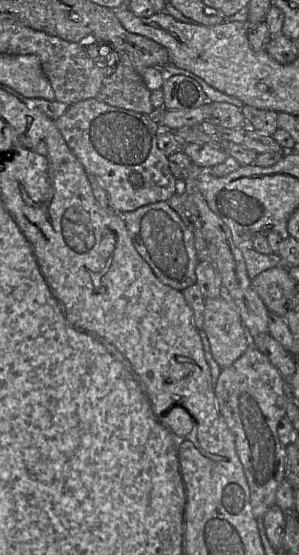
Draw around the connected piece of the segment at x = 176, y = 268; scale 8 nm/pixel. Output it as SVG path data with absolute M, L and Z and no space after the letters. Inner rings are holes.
M159 201L119 214L126 223L135 249L163 284L181 292L196 284L196 266L199 259L194 235L167 201Z

